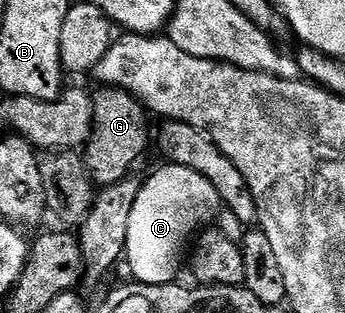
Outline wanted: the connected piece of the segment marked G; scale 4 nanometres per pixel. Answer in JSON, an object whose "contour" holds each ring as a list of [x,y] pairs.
{"contour":[[[102,85],[97,89],[101,90],[92,91],[91,94],[93,99],[93,130],[89,134],[88,142],[83,147],[83,157],[89,178],[94,187],[100,188],[130,177],[131,170],[129,170],[129,166],[136,164],[137,157],[144,152],[145,144],[149,140],[149,134],[145,129],[149,126],[150,115],[138,98],[134,98],[125,90],[120,90],[118,86]]]}

